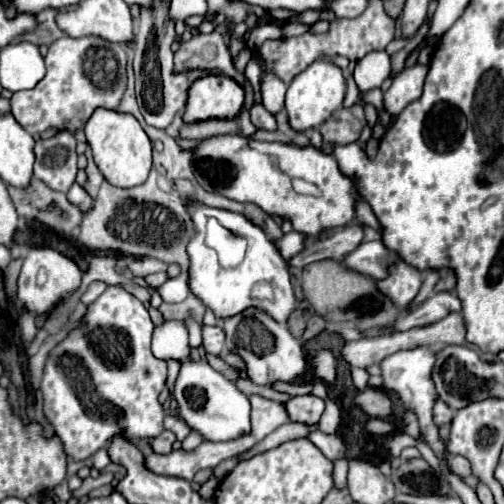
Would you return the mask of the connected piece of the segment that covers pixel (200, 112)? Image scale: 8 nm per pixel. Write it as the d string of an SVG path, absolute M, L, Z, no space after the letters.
M205 76L193 82L183 120L187 124L203 120L235 120L245 102L243 88L229 76Z

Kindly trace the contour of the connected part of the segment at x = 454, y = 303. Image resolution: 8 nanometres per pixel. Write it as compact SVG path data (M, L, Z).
M439 292L427 298L419 308L409 312L405 318L397 318L393 326L395 330L401 332L401 330L409 330L421 324L437 322L439 318L445 318L449 312L459 312L459 310L461 310L461 302L455 292Z

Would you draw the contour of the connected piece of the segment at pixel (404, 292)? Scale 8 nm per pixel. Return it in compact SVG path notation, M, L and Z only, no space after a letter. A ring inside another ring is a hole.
M397 262L395 266L391 266L391 274L385 280L379 280L377 286L395 302L395 306L399 306L399 310L403 310L419 292L421 282L423 278L419 270L407 266L405 262Z

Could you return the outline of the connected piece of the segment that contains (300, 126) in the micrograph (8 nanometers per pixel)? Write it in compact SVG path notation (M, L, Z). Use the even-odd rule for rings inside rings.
M315 60L301 74L297 74L287 88L285 110L291 128L297 132L305 132L321 126L333 114L333 110L341 108L343 98L345 98L345 78L341 74L341 68L329 60Z

